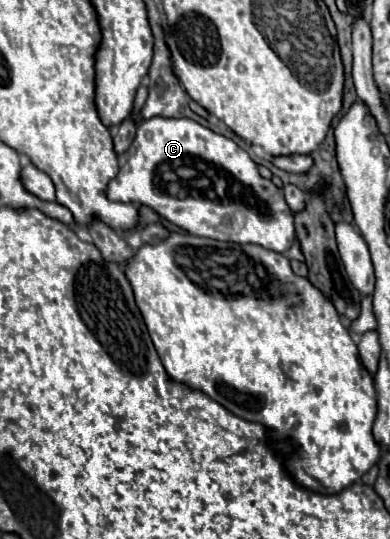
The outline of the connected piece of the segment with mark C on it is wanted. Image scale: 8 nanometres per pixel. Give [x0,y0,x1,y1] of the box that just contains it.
[107,120,295,252]

